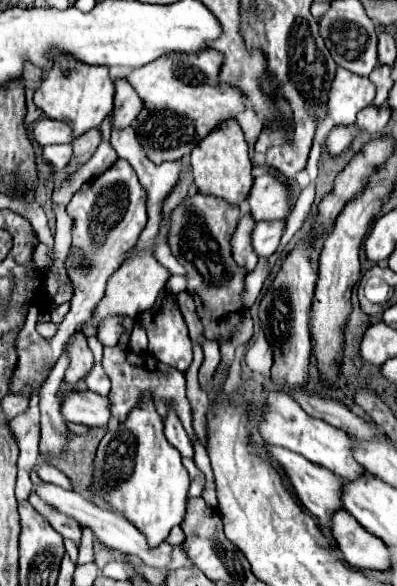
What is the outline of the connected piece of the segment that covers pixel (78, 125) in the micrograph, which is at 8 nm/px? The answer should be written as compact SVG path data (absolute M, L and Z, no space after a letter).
M64 55L64 69L62 69L62 63L54 63L54 67L48 71L48 75L42 77L42 81L34 93L34 103L50 119L68 121L68 125L72 125L72 129L74 129L74 137L78 137L78 135L86 133L88 129L98 127L104 121L104 117L112 111L114 83L108 75L108 67L84 65L66 55Z

